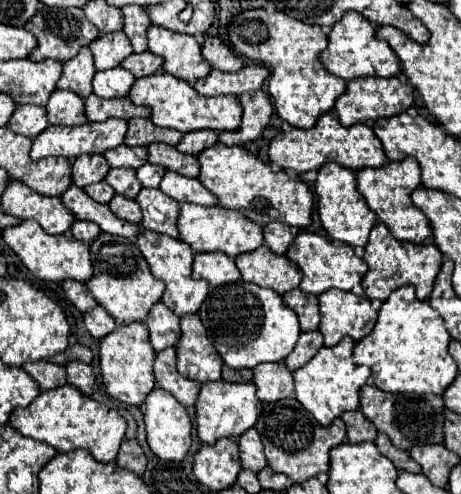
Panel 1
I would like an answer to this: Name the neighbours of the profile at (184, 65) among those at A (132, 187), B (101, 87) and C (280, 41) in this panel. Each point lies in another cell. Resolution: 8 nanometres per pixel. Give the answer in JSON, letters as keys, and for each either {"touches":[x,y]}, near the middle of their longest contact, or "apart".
{"A":"apart","B":"apart","C":"apart"}

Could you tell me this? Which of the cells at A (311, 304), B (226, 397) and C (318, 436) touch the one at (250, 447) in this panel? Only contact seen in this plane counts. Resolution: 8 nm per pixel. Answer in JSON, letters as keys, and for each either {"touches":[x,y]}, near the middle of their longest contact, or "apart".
{"A":"apart","B":{"touches":[246,431]},"C":{"touches":[262,443]}}

